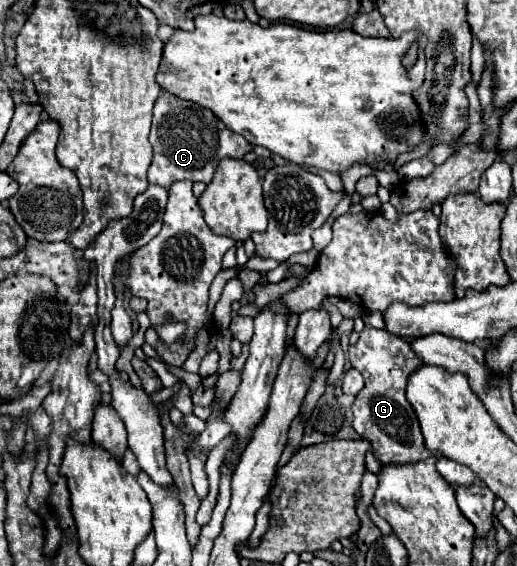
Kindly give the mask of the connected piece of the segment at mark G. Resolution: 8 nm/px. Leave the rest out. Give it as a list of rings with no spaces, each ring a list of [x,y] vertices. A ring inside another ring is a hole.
[[[366,326],[358,342],[348,348],[348,360],[364,376],[364,388],[360,390],[360,394],[352,404],[352,414],[354,414],[352,426],[360,434],[360,438],[372,444],[380,464],[392,464],[392,462],[404,464],[404,462],[424,460],[428,456],[440,458],[440,454],[430,454],[428,450],[424,450],[424,438],[420,432],[416,412],[406,398],[406,384],[410,374],[424,364],[412,350],[410,342],[406,342],[404,338],[396,338],[386,330]]]

